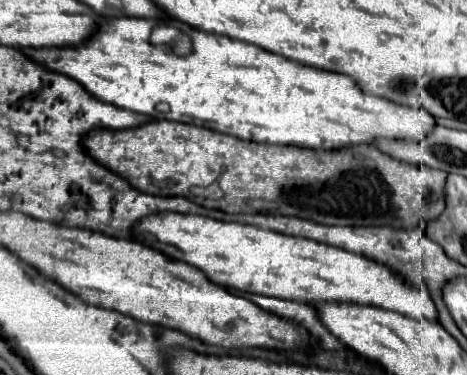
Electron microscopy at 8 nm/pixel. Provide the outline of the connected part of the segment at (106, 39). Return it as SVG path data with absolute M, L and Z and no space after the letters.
M117 17L109 19L109 27L105 27L105 31L101 31L101 35L93 39L93 43L85 43L85 47L23 49L23 53L27 53L31 59L51 71L63 73L79 81L91 95L105 103L131 109L135 113L143 113L155 119L209 127L213 131L221 131L257 143L295 145L327 151L363 143L373 145L377 139L413 139L421 143L437 125L435 117L427 109L405 107L399 103L391 103L389 99L369 95L361 91L349 75L307 67L297 61L289 61L285 57L269 53L265 49L259 49L251 43L203 33L185 23L175 23L175 27L193 41L193 51L185 57L179 57L173 53L171 45L151 45L149 35L155 25L155 19Z

